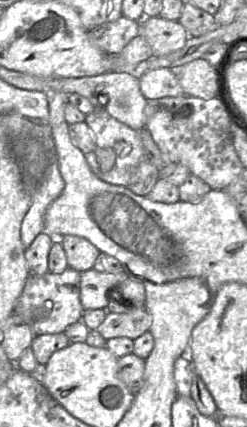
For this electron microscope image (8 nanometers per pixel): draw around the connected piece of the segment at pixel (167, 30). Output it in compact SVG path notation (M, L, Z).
M161 17L144 18L140 22L139 35L151 46L153 56L164 56L183 48L190 37L178 22Z

